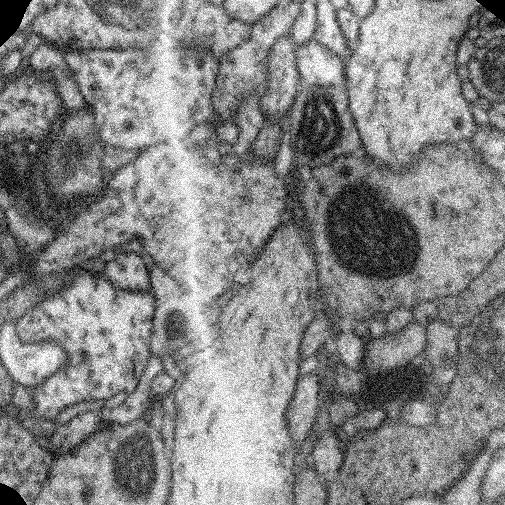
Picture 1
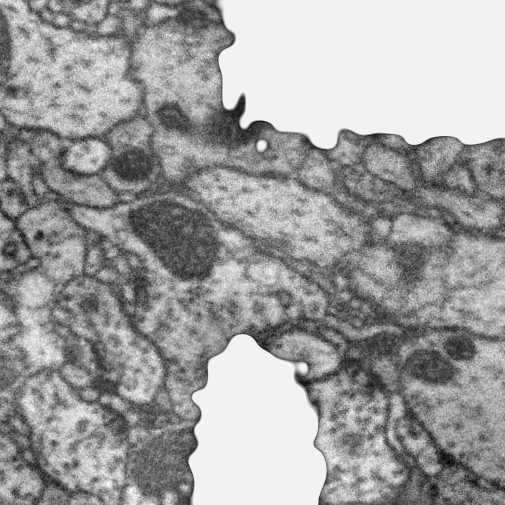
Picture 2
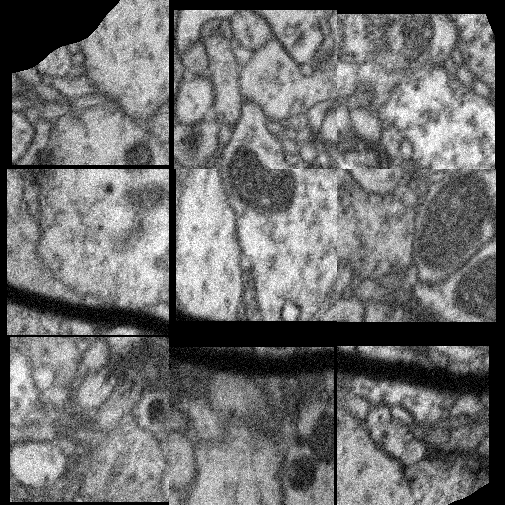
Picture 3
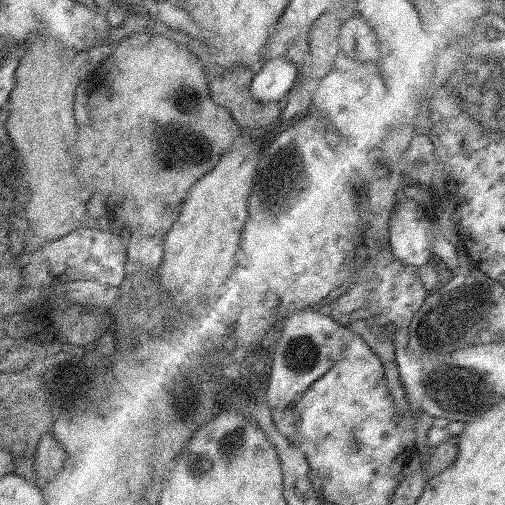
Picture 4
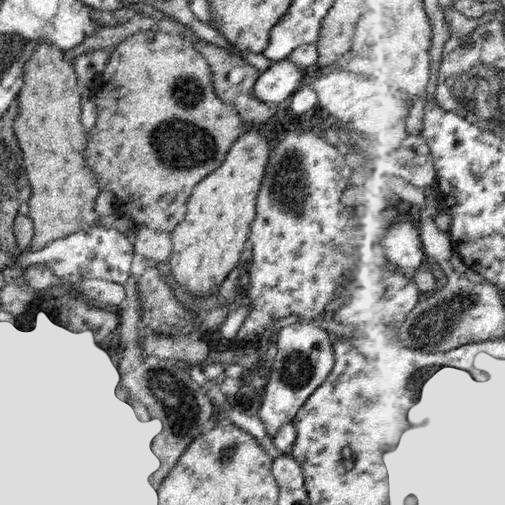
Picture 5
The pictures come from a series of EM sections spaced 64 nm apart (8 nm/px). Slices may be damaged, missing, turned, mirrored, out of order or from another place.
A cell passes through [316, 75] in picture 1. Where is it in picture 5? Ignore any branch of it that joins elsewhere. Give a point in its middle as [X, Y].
[282, 79]

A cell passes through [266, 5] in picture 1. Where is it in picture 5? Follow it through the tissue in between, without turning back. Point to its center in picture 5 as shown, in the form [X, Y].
[409, 28]

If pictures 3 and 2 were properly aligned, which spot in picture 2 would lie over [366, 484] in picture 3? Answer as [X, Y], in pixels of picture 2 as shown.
[461, 425]

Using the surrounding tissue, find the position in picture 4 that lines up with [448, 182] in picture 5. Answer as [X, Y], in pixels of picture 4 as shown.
[454, 181]

